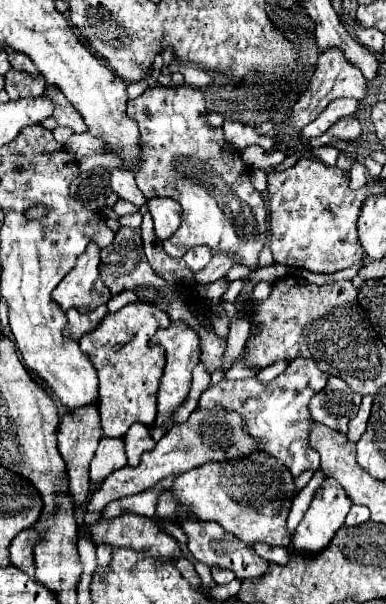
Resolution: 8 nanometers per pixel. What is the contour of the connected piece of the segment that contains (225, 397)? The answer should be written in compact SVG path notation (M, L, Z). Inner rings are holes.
M294 359L282 375L274 381L260 383L256 379L240 379L240 381L220 381L206 389L200 396L202 409L214 409L217 406L238 411L246 423L246 429L252 437L260 439L260 449L278 461L282 461L294 477L304 471L316 471L320 467L320 457L308 445L310 431L310 413L308 401L310 397L326 385L328 375L322 373L314 361L310 359Z

